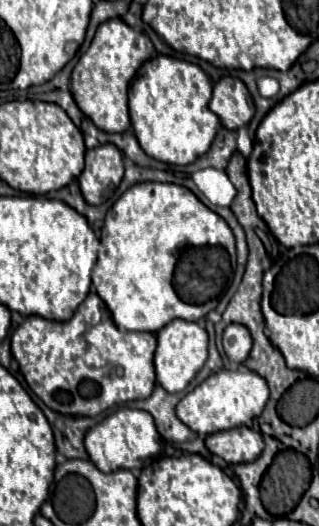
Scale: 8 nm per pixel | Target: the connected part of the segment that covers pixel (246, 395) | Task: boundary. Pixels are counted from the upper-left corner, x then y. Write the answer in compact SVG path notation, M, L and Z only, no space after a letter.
M219 371L211 375L207 381L203 381L199 387L195 387L189 395L185 395L177 405L177 417L191 427L195 433L209 435L241 425L249 425L255 417L261 415L265 403L269 399L269 387L265 379L261 379L257 373L247 371Z

